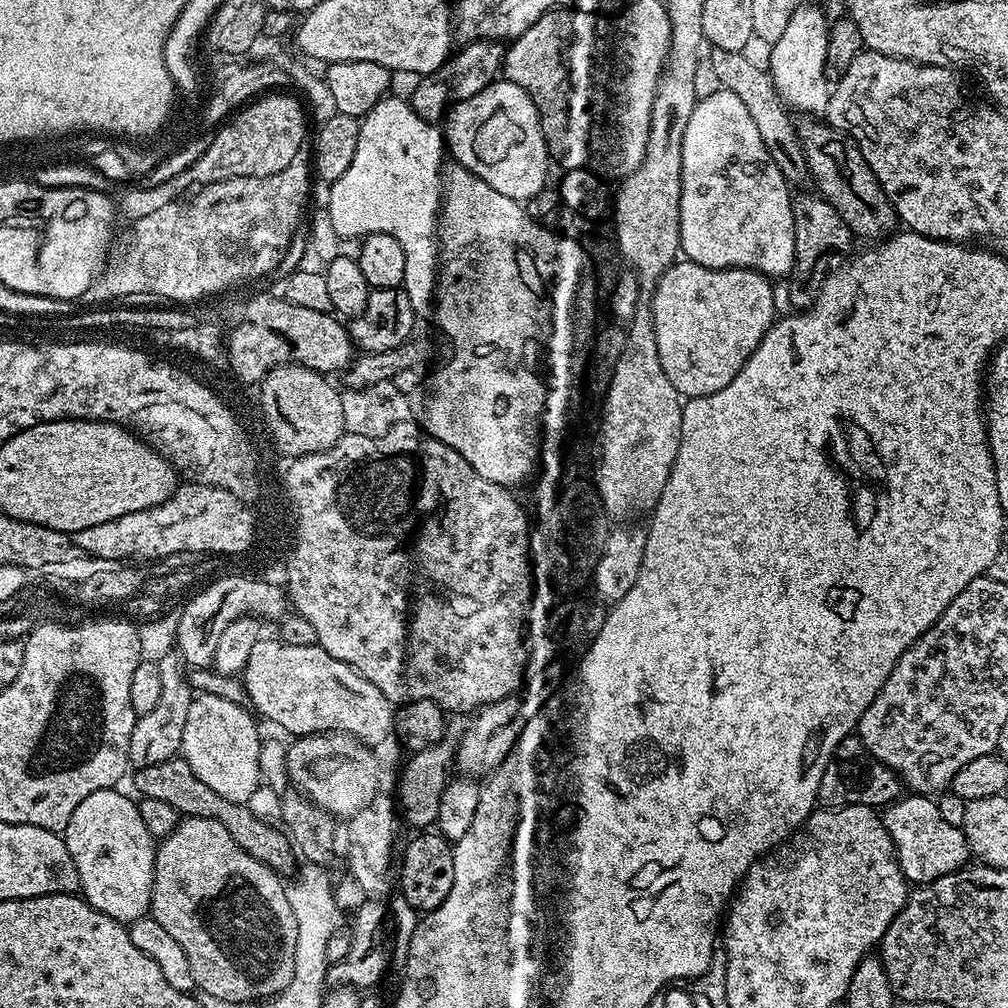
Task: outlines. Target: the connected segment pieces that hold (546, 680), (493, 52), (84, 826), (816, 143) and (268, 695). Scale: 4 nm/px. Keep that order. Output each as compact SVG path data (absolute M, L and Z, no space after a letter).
M555 660L549 663L543 672L533 675L519 695L507 696L499 699L498 702L484 705L479 709L468 730L460 736L460 744L456 748L456 758L454 761L455 769L468 776L482 776L495 771L505 758L508 757L510 750L516 744L526 722L541 709L542 706L552 697L552 693L563 683L564 672L561 661Z
M474 40L463 45L459 51L448 57L438 71L421 76L415 81L416 89L410 95L412 111L422 120L439 121L453 102L474 98L474 94L481 92L501 75L505 51L505 45L495 40Z
M116 788L98 790L90 794L90 798L84 799L78 810L74 810L62 835L64 845L70 850L70 858L78 870L79 891L90 907L106 913L109 918L125 926L130 926L135 920L141 920L152 907L152 879L158 844L142 820L139 803L123 796Z
M827 123L799 125L802 150L806 154L808 175L815 184L815 191L823 197L834 210L838 210L838 218L846 222L853 237L871 242L880 242L891 237L898 228L896 208L886 198L882 186L876 180L874 170L866 162L862 150L843 132L837 132Z
M261 638L250 650L242 679L251 707L270 723L293 732L293 737L346 732L365 746L393 739L396 713L386 694L346 662L326 654L317 643L290 645L280 638Z

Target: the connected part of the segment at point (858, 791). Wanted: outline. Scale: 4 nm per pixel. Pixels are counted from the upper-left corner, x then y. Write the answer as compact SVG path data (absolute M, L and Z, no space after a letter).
M859 735L847 736L836 747L835 759L835 762L826 766L826 770L822 770L822 782L816 791L817 801L825 809L835 810L851 803L867 804L870 808L879 809L893 803L901 795L900 777L894 770L890 770L890 766L878 762L864 751Z

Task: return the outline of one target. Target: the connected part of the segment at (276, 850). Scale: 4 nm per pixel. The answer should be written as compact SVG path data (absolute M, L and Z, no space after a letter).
M173 758L168 761L158 762L154 766L146 766L139 769L136 775L136 788L139 795L146 799L158 799L174 806L174 810L180 813L181 817L187 818L197 816L198 818L210 818L222 822L226 830L230 830L230 838L246 850L258 862L270 866L275 872L281 874L291 873L297 867L298 852L290 839L289 833L283 827L275 828L272 824L267 824L260 816L255 816L251 812L248 804L238 804L227 801L221 794L216 794L210 786L195 776L194 770L183 758Z

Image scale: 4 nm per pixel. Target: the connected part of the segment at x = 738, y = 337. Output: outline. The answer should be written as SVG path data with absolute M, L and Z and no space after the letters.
M687 258L677 259L676 263L671 264L664 271L662 278L656 283L655 290L650 294L654 338L658 342L658 358L662 358L662 370L666 370L666 378L670 378L670 382L675 386L681 397L709 396L718 390L722 390L722 386L730 386L730 382L736 377L738 370L742 370L744 363L752 357L754 350L760 345L762 338L777 319L771 293L772 287L769 277L763 276L761 272L755 272L749 268L707 268L701 264L695 264Z

